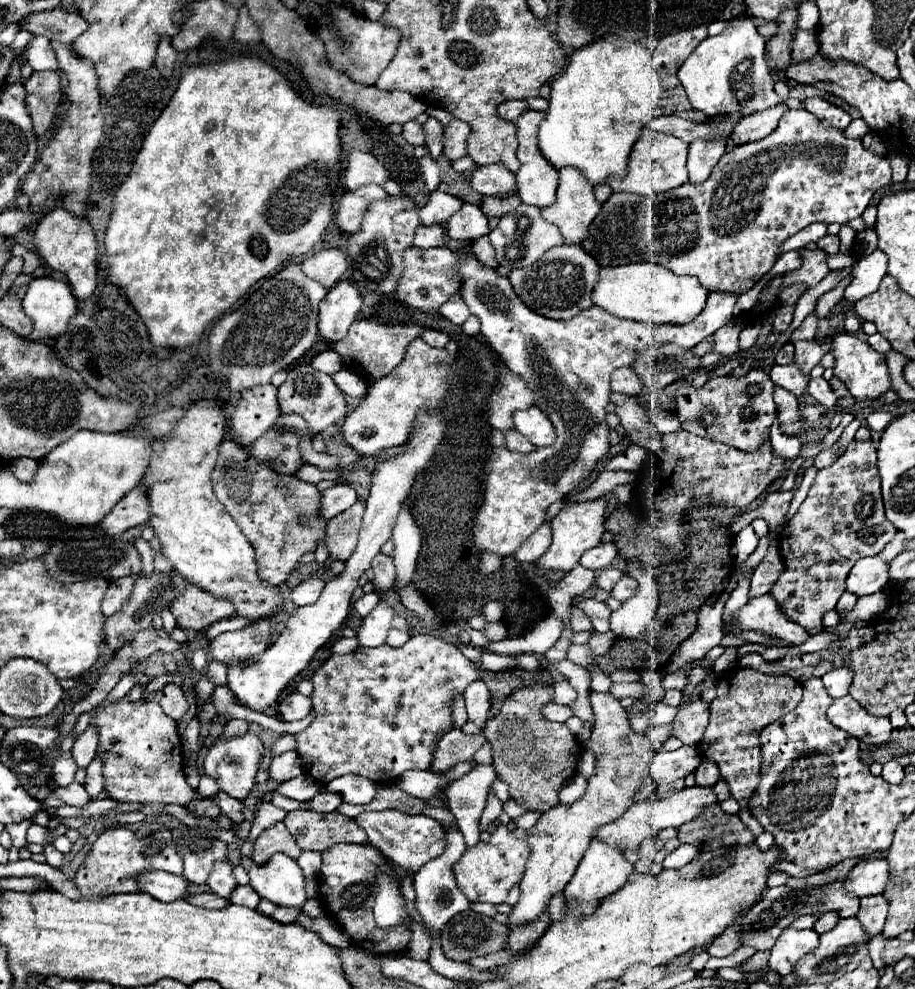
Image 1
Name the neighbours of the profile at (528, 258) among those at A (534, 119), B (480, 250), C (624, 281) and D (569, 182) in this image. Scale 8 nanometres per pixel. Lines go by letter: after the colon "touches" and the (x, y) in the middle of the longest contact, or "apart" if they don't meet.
A: touches (530, 204)
B: touches (494, 250)
C: apart
D: touches (551, 223)

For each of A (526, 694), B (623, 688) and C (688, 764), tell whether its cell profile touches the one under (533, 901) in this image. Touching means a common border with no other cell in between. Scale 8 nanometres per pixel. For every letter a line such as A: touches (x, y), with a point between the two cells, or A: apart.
A: touches (551, 808)
B: touches (613, 696)
C: touches (649, 764)

